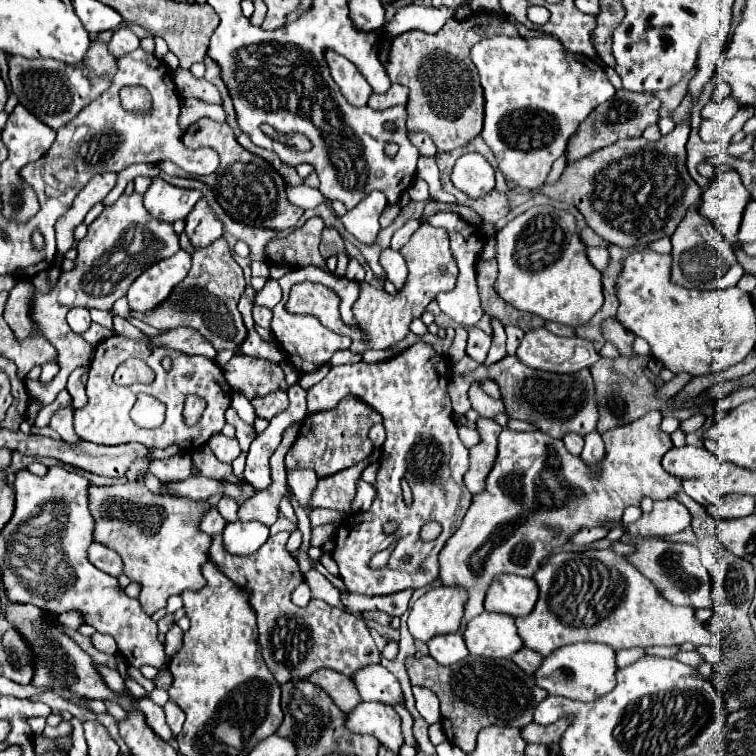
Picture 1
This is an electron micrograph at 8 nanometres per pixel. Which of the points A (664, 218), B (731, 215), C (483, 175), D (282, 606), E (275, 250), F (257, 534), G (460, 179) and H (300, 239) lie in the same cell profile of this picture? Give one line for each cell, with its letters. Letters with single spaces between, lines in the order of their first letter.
A
B
C G
D
E H
F

